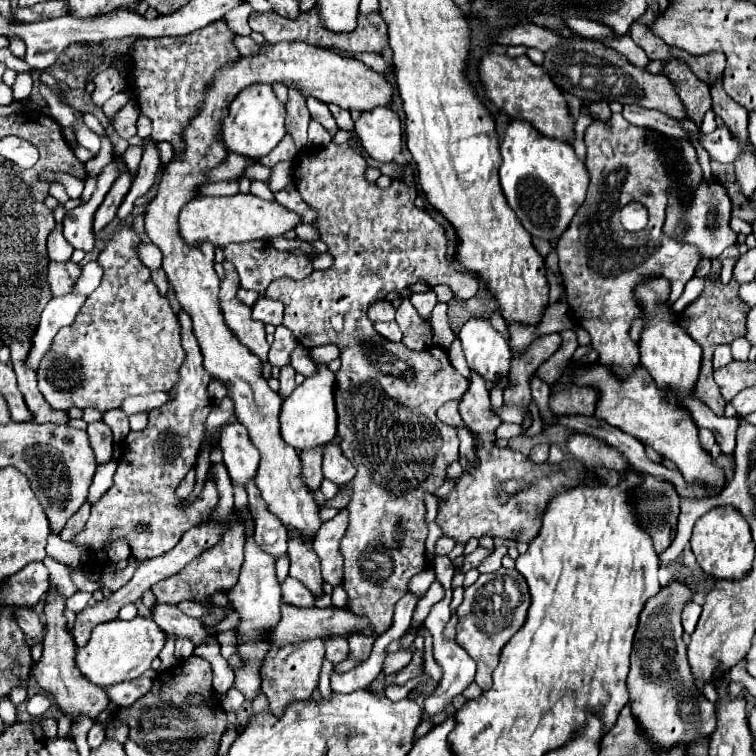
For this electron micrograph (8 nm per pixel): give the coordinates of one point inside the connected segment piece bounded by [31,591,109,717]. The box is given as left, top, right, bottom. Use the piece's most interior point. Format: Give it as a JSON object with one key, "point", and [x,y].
{"point":[56,671]}

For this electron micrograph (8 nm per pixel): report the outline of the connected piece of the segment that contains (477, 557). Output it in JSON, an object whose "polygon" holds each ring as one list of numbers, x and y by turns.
{"polygon":[[475,549,473,553,469,553,469,555,465,555,465,561,463,561,463,565,459,567,459,571,455,571,455,575,457,573,467,573,469,569,477,569,479,567,479,563,487,557,487,555,491,555,491,551,487,551,487,549]]}

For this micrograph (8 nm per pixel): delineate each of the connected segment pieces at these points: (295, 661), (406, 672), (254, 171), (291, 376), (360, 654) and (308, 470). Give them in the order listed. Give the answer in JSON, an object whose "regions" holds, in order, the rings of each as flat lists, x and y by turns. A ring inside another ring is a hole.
{"regions":[[[319,639,303,641,287,647,271,647,263,665,263,693,269,699,269,709,275,717,281,717,287,705,295,701,309,701,319,685,321,663,325,657,325,645]],[[419,649,419,651,413,653,413,659,409,661,409,665,403,667,401,671,397,671,397,675,395,675,395,685,405,685,409,679,421,677,421,675,423,675,423,663,425,663,425,659,423,659,423,649]],[[251,163,243,171,243,177,247,177,249,181,269,181,269,175,271,175,271,169,263,167,261,163]],[[291,365,281,369,281,377,279,377,279,395,281,397,289,397,291,391,295,389,295,369]],[[351,635,349,639,349,645,351,645,351,659,361,659,365,661,371,653,371,647,373,647,373,641,375,639,365,639,363,635]],[[313,447,307,451,301,451,301,461,303,461,303,477,309,489,317,491,323,481,323,471,321,471,321,461,323,461,323,447]]]}

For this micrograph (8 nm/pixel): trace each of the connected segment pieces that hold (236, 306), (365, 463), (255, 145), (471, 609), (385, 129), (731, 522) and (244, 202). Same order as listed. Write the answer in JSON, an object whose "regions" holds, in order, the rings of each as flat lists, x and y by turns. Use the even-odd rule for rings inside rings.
{"regions":[[[235,267,225,273,225,279,221,281,221,293,219,293,219,307,223,311,225,323,231,329,231,333,247,345,247,349,257,355,263,363,263,377,271,379,271,365,267,361,269,343,265,341,265,325,261,321,255,321,251,317,251,307,243,305,237,299,239,289,239,275]],[[331,143,323,149,315,149,315,151,305,151,299,159,299,163,295,163,295,183,297,183,297,189,301,193,301,197,305,199,305,203,309,203,313,209,319,211,319,219,315,221,315,227,319,229,321,233,321,241,327,243,329,247,329,253,335,257,335,263,331,269,327,271,313,271,307,279,303,281,294,281,289,278,280,278,274,280,266,289,266,297,271,297,271,299,279,299,283,305,285,305,283,314,283,325,297,337,297,341,305,347,305,349,313,349,313,347,319,347,319,345,325,345,325,343,335,343,339,345,341,349,341,369,337,373,337,387,335,387,335,405,337,405,337,413,339,413,339,435,343,439,341,443,341,449,343,453,347,455,347,459,351,459,353,465,357,465,357,475,355,475,355,481,349,483,349,487,353,487,353,497,347,505,349,509,349,527,347,527,347,533,345,533,345,539,341,539,341,555,345,557,345,579,343,579,343,587,349,595,349,607,347,609,353,609,355,613,359,615,367,615,367,619,371,619,371,625,375,627,375,637,379,637,381,633,385,633,391,625,391,619,393,619,393,607,395,603,407,593,407,583,413,575,417,575,419,571,425,569,425,563,427,563,427,557,425,557,425,539,427,539,427,523,425,523,425,493,433,493,437,487,443,485,445,481,445,469,449,463,457,461,457,449,459,449,459,439,457,439,457,429,455,427,449,427,445,423,441,423,437,419,437,409,447,403,447,401,461,399,461,395,465,393,467,389,467,381,465,377,461,377,457,373,457,369,451,365,449,357,447,357,447,351,441,349,441,347,429,347,427,351,411,351,407,349,403,343,391,343,387,339,383,339,375,327,371,325,371,321,367,319,367,305,379,301,379,299,385,299,387,293,395,291,403,291,407,289,407,285,411,283,425,283,429,287,435,287,439,283,445,283,453,289,455,297,459,299,471,299,475,293,477,293,477,279,469,273,459,273,453,269,453,265,447,261,447,239,445,239,445,231,443,227,429,215,425,213,423,209,417,209,415,207,415,187,409,187,405,183,399,183,399,181,393,181,389,189,379,189,375,183,367,183,365,181,365,159,349,145,349,143]],[[251,85,243,89,229,105,227,117,221,121,221,141,227,151,243,155,247,159,261,159,271,153,285,137,285,107,277,101,273,87]],[[497,569,489,575,479,575,479,579,465,589,465,599,457,609,457,643,475,659,477,675,475,683,487,691,491,689,491,673,499,663,499,653,505,643,523,627,529,609,529,589,525,577,515,569]],[[375,107,373,111,361,113,361,117,355,121,355,133,361,137,365,151,375,161,389,163,401,153,401,121,389,107]],[[715,507,709,513,705,513,695,523,689,545,693,555,697,557,699,567,715,579,737,581,743,579,753,569,755,541,751,537,747,521,743,519,743,515,739,515,739,511,735,511,735,507]],[[237,193,231,197,197,197,191,203,187,203,179,215,181,235,189,245,199,245,199,241,209,241,215,247,283,237,299,223,301,217,297,213,285,209,277,201,265,201,251,193]]]}

